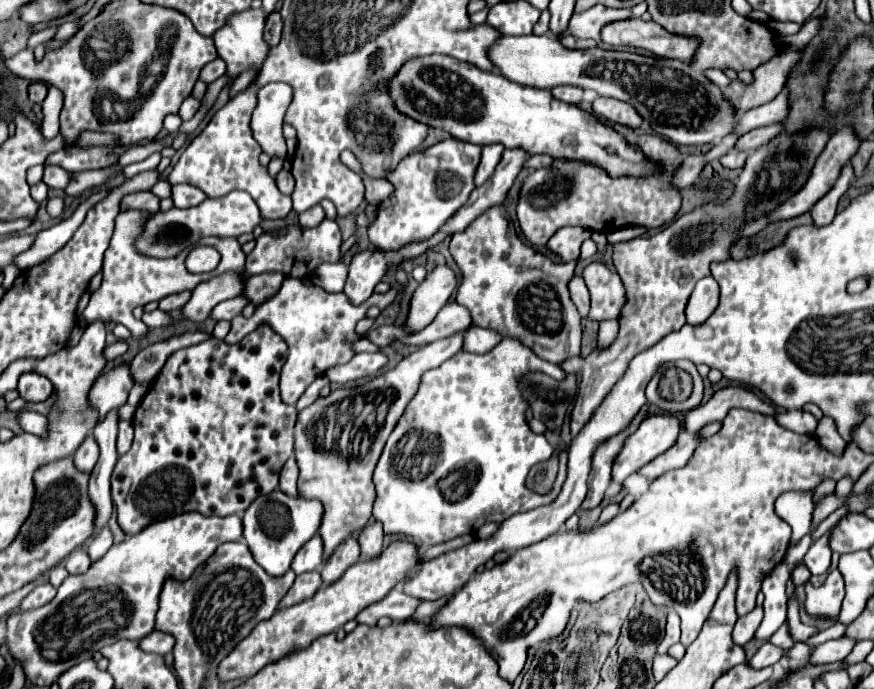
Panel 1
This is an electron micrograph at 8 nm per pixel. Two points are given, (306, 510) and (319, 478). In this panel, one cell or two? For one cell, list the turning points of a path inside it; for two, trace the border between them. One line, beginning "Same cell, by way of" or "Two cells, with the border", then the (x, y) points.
Two cells, with the border (300, 496), (304, 497), (304, 499), (321, 501), (321, 504), (323, 504), (324, 506), (324, 516), (320, 525), (318, 535)

